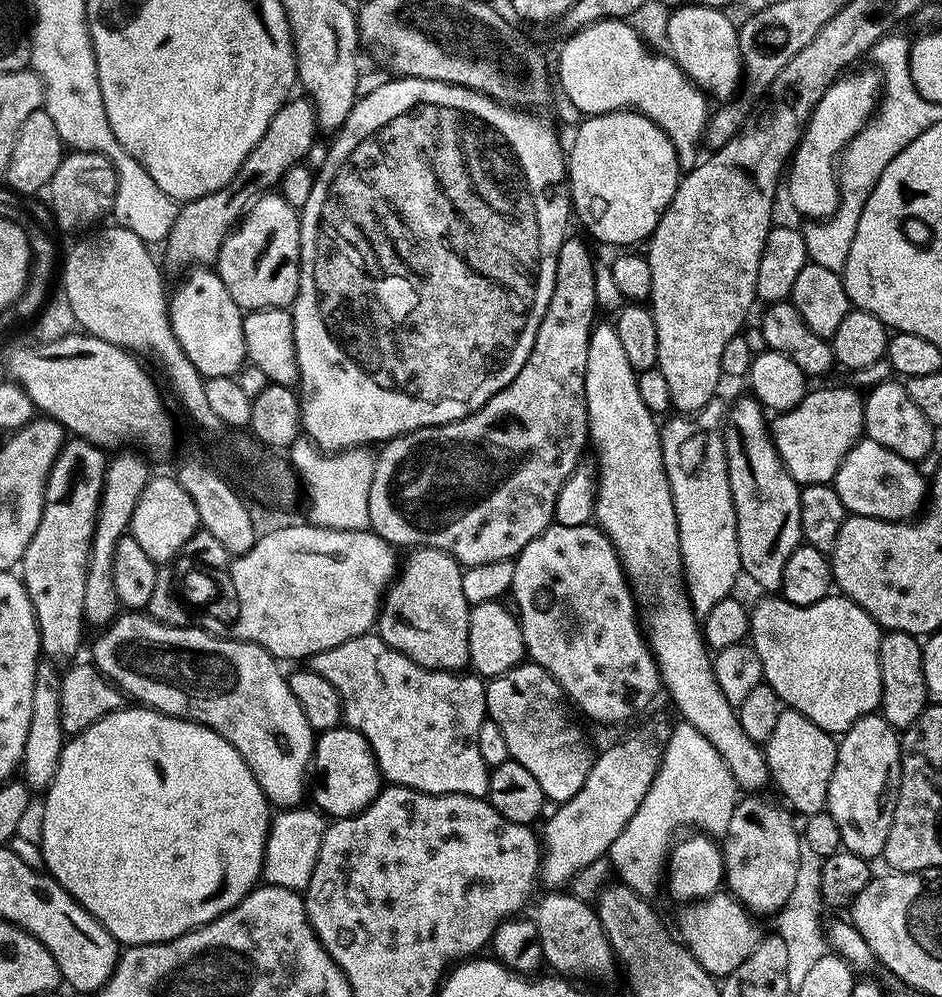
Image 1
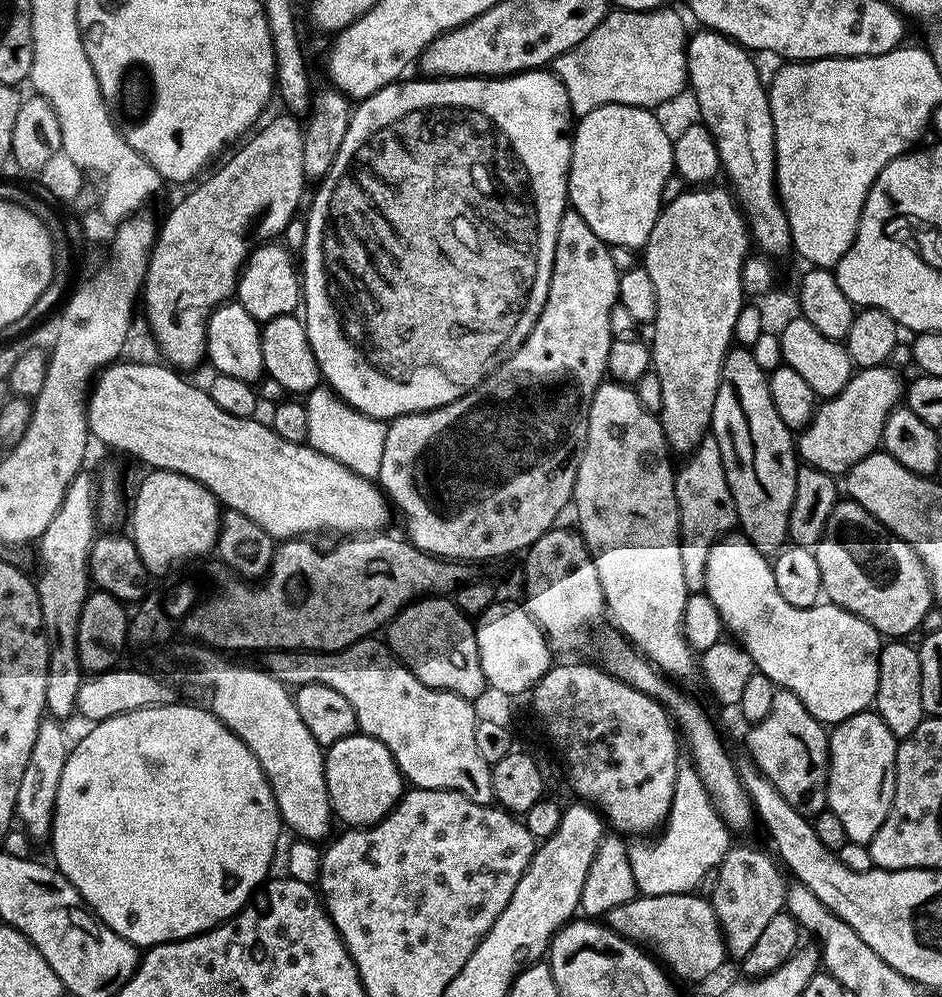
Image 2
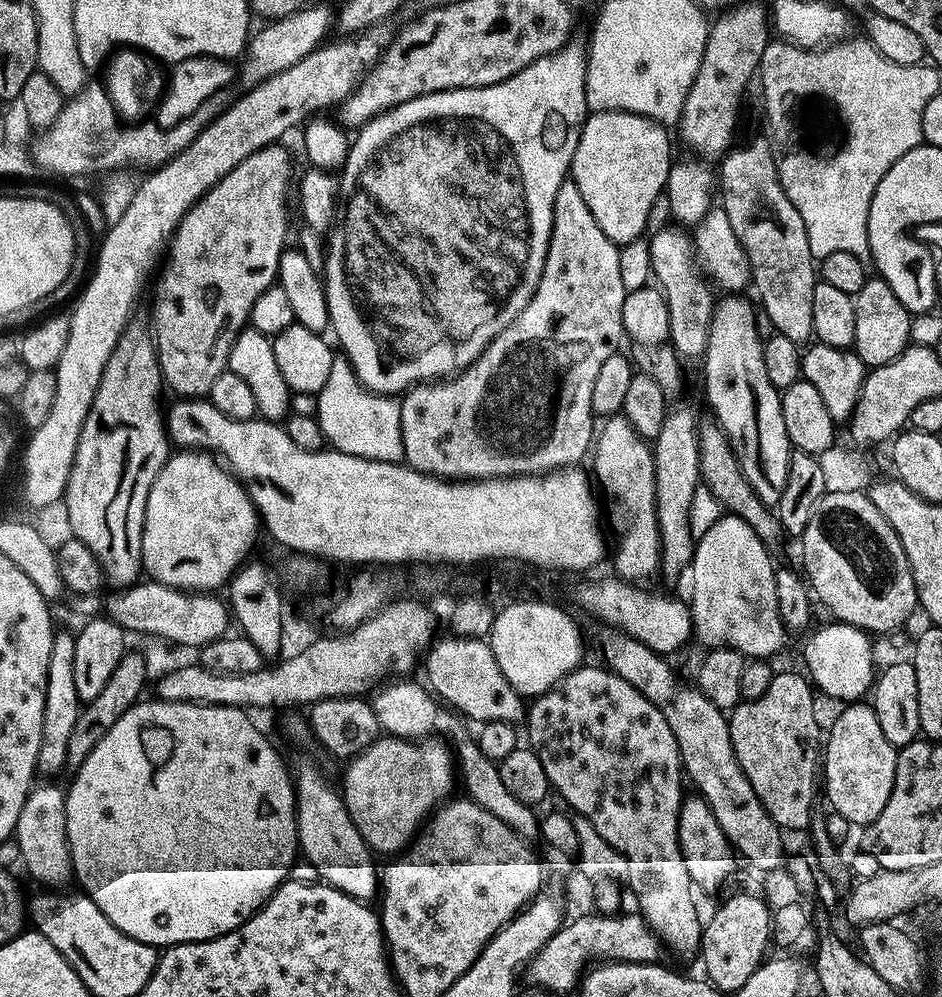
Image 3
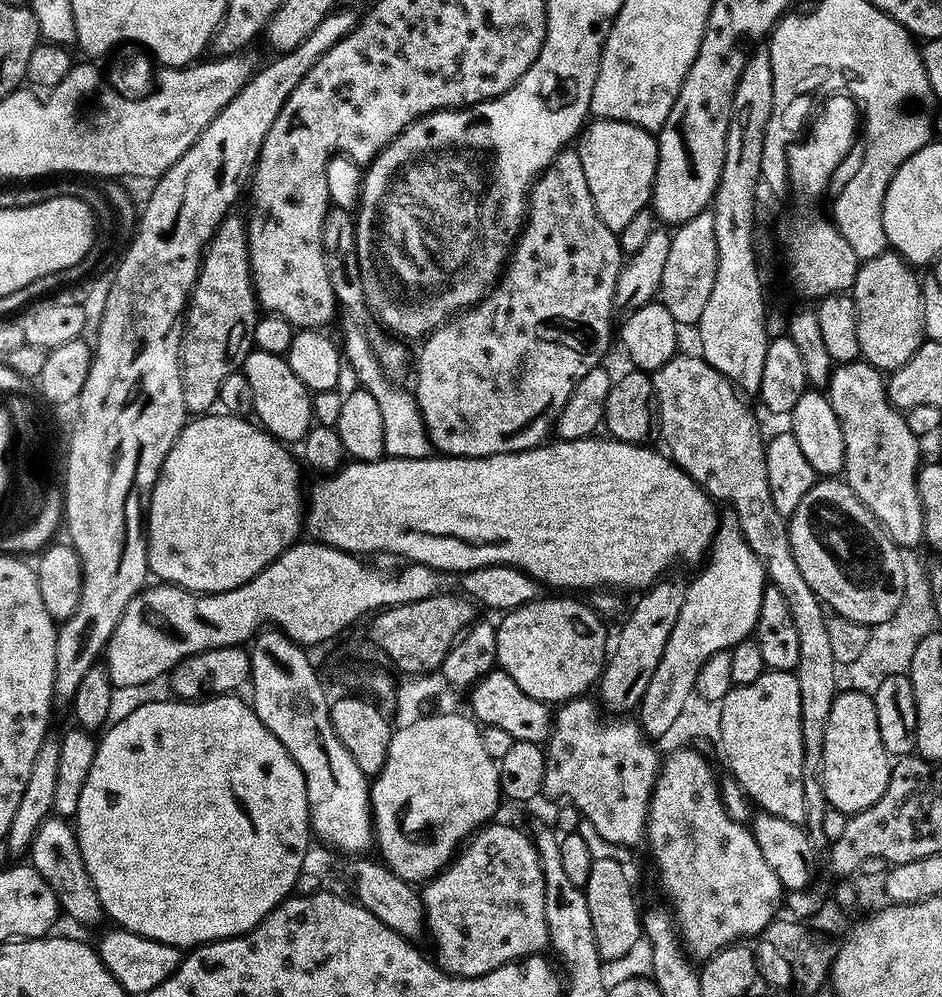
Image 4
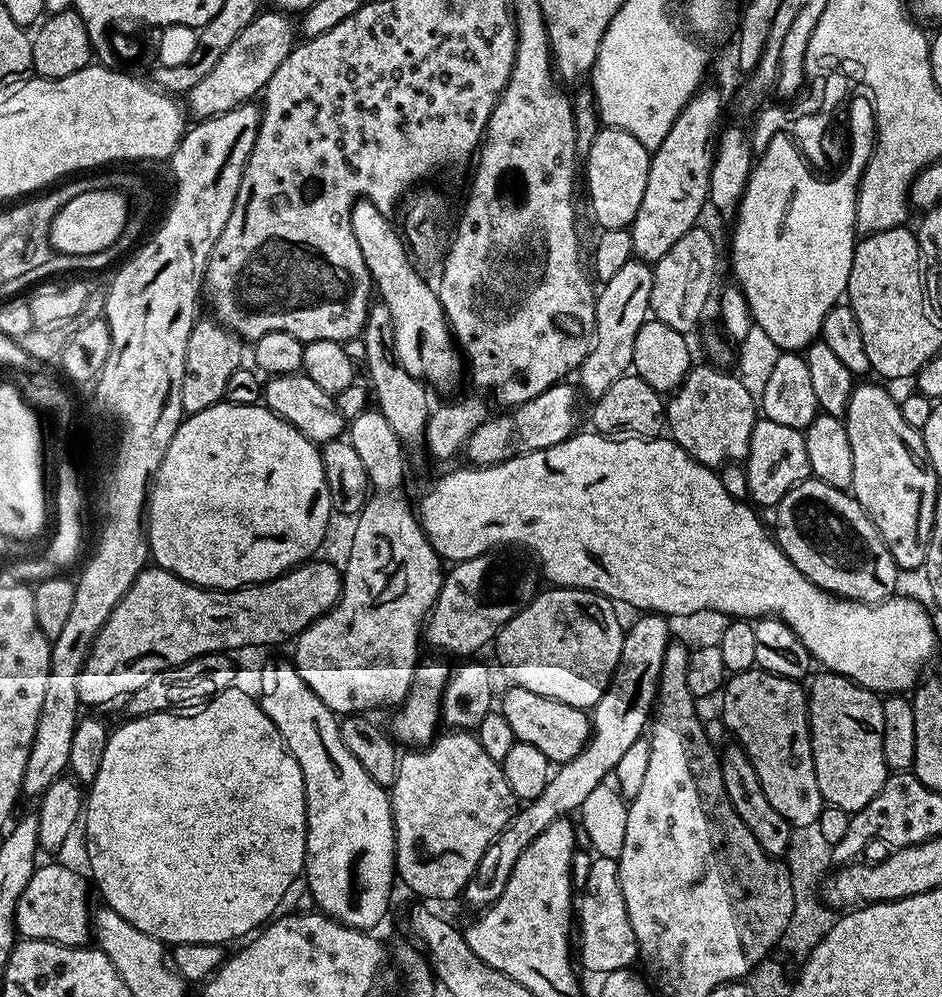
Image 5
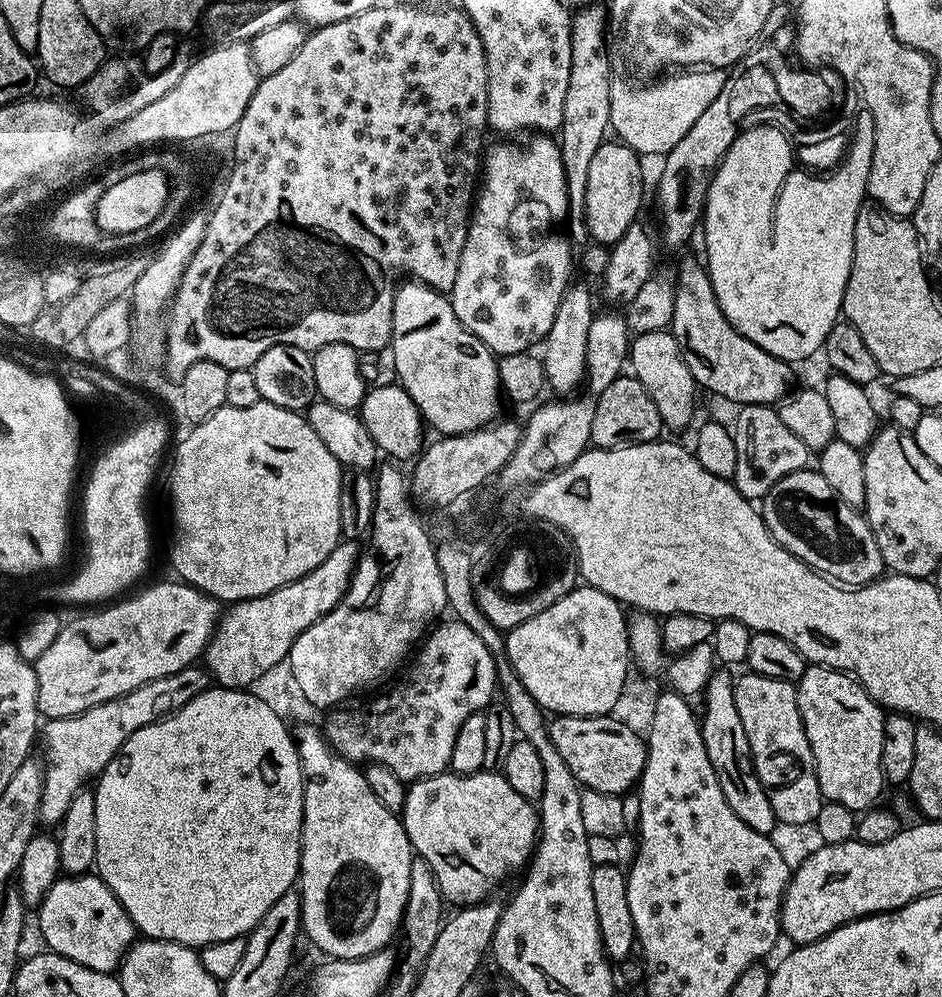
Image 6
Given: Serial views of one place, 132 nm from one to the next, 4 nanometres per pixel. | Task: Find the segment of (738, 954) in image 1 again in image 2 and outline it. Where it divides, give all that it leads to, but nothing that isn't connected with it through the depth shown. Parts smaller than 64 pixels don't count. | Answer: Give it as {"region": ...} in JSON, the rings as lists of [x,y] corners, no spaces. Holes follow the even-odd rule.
{"region":[[[693,893],[637,894],[606,913],[612,931],[637,946],[651,950],[673,977],[708,980],[726,961],[724,935],[711,899]]]}

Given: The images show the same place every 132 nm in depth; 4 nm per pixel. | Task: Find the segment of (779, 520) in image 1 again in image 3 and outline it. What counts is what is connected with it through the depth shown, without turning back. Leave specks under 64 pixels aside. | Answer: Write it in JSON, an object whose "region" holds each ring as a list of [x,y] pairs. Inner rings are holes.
{"region":[[[728,294],[717,299],[716,309],[708,331],[708,345],[704,347],[702,363],[704,363],[704,392],[708,395],[708,404],[712,407],[715,423],[726,434],[734,454],[738,458],[738,466],[763,504],[779,505],[782,490],[786,486],[790,458],[794,451],[786,434],[786,422],[782,418],[780,392],[766,375],[766,362],[762,362],[764,341],[756,329],[756,312],[740,294]]]}

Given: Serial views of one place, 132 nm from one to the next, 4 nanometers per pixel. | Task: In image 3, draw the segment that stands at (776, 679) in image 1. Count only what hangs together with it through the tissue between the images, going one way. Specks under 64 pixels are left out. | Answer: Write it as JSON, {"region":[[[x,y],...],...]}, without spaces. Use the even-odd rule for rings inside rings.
{"region":[[[721,514],[718,522],[714,522],[714,526],[710,526],[710,530],[706,530],[706,534],[702,534],[695,541],[694,551],[692,554],[692,563],[690,565],[690,577],[692,576],[692,600],[690,599],[690,607],[692,609],[692,630],[695,639],[701,640],[705,645],[705,649],[714,648],[736,648],[746,658],[772,658],[772,655],[779,650],[784,644],[784,636],[786,637],[786,629],[784,623],[780,621],[778,614],[778,594],[776,593],[776,568],[772,560],[768,557],[769,549],[760,541],[758,534],[754,534],[754,530],[742,518],[731,514]],[[831,622],[820,628],[804,644],[804,664],[811,683],[840,702],[856,702],[869,691],[874,682],[873,641],[869,633],[849,624]]]}

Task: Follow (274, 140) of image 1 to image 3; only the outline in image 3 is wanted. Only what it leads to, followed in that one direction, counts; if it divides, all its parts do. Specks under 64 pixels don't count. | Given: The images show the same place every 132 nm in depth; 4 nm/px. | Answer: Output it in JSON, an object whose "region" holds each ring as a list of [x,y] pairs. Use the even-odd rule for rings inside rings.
{"region":[[[277,142],[250,154],[246,162],[238,162],[226,178],[222,178],[210,191],[206,193],[197,204],[192,205],[191,210],[180,219],[180,225],[170,236],[170,247],[166,252],[166,259],[159,269],[160,281],[156,284],[156,297],[152,300],[152,320],[151,327],[154,329],[154,339],[156,341],[156,357],[160,362],[160,375],[163,376],[165,385],[173,388],[180,398],[204,398],[214,386],[218,374],[222,374],[228,367],[230,350],[234,346],[236,336],[249,323],[254,302],[267,289],[277,283],[277,276],[282,267],[280,255],[284,252],[284,243],[288,240],[288,183],[292,180],[292,156],[284,149],[283,143]]]}

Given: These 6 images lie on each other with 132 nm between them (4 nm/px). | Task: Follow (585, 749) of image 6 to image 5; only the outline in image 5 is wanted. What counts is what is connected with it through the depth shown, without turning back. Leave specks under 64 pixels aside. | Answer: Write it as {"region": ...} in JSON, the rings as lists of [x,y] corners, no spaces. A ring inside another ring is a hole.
{"region":[[[509,687],[504,701],[499,701],[498,711],[510,722],[510,730],[522,744],[535,746],[546,755],[549,763],[559,766],[580,753],[591,736],[591,717],[585,709],[574,708],[557,699],[534,694],[525,688]]]}

